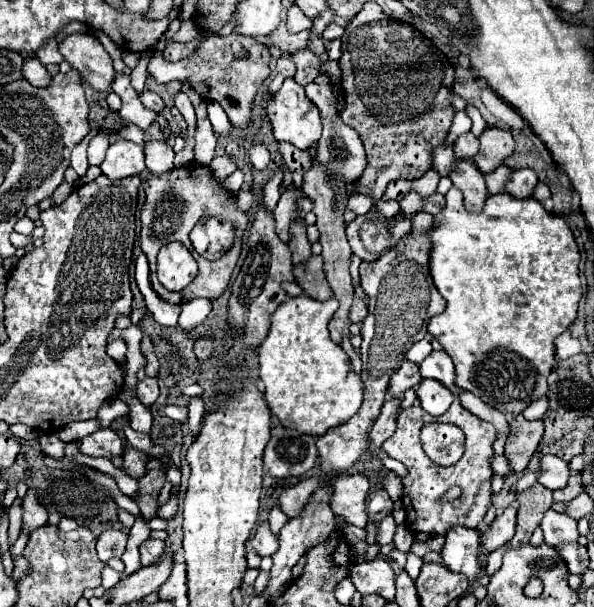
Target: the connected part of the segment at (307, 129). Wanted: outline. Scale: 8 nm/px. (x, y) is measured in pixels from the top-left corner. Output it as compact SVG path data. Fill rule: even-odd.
M285 79L285 83L281 85L281 89L271 97L269 105L267 105L267 117L273 125L273 135L277 141L287 141L291 145L295 145L297 149L311 149L319 137L321 137L321 115L315 103L309 101L309 97L305 95L305 87L295 83L295 79Z

